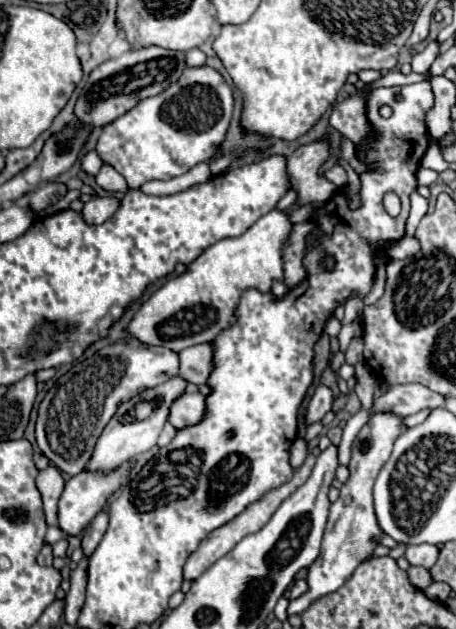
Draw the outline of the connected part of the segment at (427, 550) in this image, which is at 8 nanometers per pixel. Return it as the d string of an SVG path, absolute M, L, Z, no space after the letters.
M409 545L405 557L411 565L421 565L431 569L439 559L439 549L435 545Z

